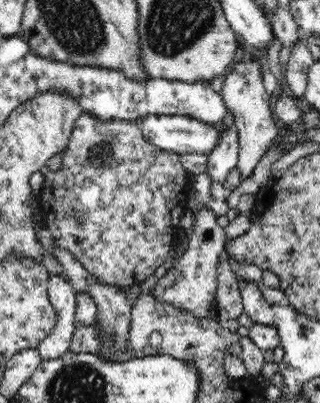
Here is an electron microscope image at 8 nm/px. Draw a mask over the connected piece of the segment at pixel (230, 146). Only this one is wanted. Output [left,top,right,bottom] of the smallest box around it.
[206,128,239,184]

